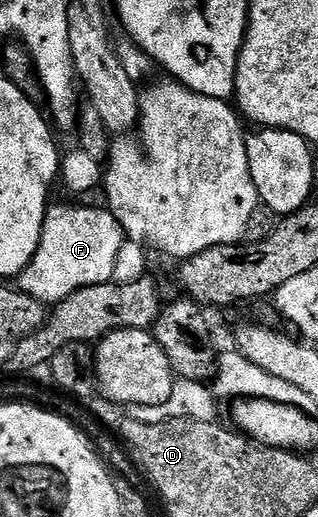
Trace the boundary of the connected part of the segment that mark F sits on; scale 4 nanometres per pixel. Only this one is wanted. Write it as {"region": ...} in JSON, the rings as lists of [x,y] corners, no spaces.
{"region":[[[59,205],[48,212],[37,253],[17,279],[20,292],[44,305],[54,305],[85,286],[113,279],[116,259],[125,242],[124,231],[105,207]]]}

